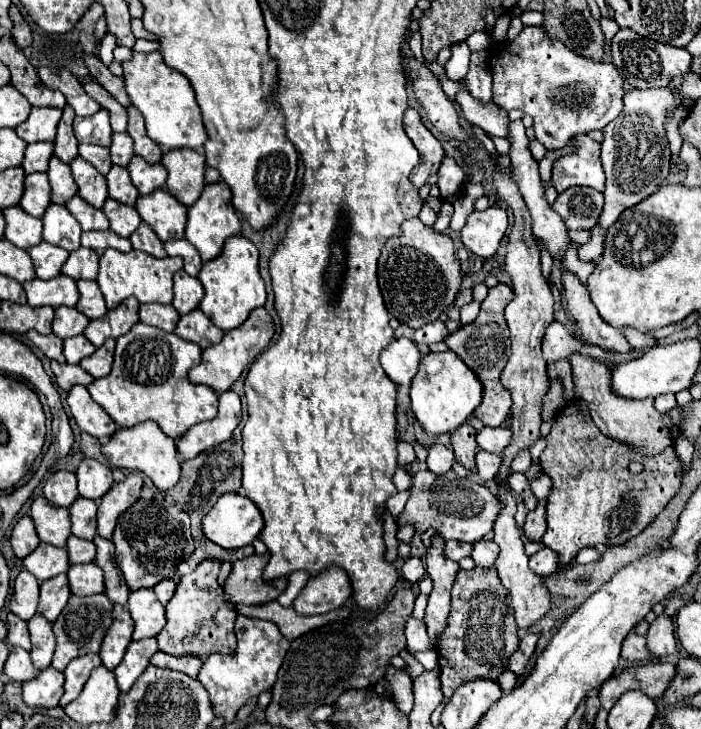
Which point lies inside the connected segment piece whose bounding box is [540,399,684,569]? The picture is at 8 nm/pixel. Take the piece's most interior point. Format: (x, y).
(595, 500)

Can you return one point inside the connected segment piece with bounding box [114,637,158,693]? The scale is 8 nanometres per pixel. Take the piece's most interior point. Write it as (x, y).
(137, 658)

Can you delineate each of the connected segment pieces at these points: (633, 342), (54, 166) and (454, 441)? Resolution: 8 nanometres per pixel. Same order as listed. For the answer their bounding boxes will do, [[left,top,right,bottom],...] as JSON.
[[623,327,656,349],[48,157,78,205],[450,423,478,469]]

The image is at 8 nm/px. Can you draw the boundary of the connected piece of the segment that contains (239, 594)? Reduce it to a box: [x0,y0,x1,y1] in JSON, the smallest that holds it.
[224,553,286,605]

